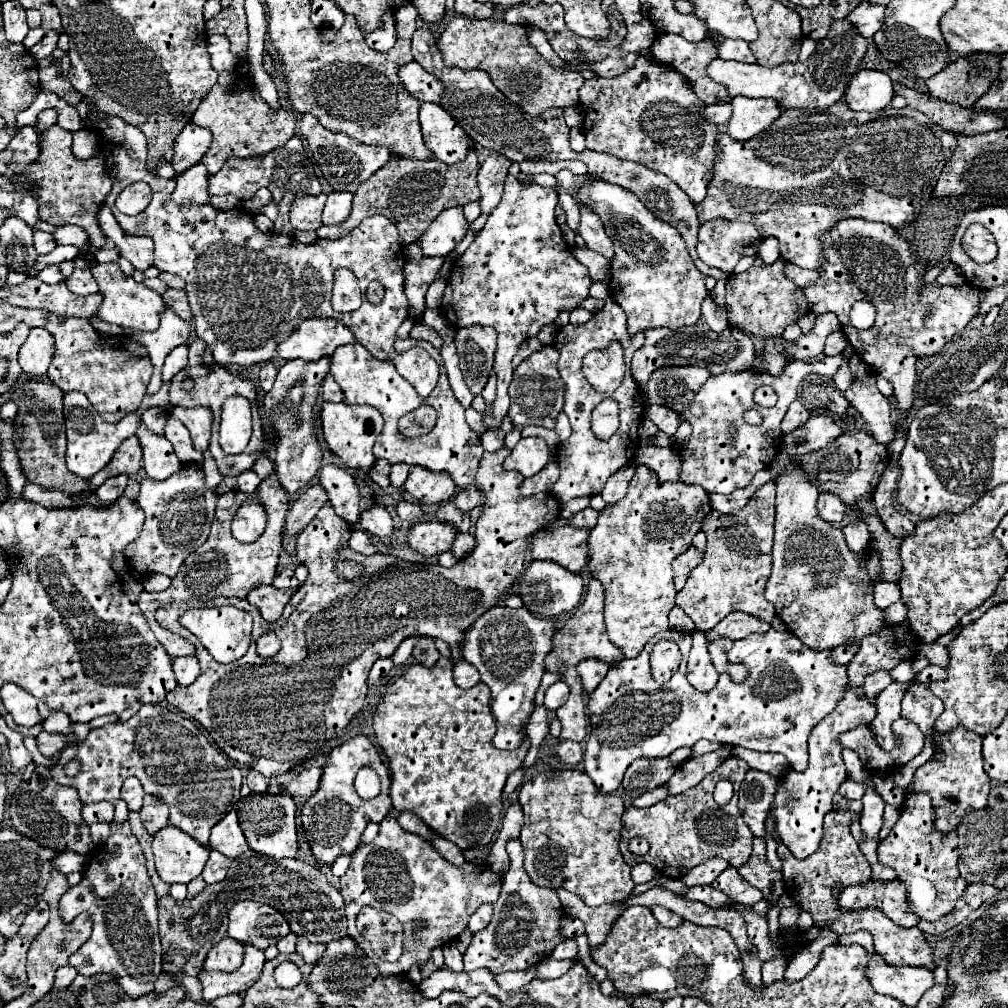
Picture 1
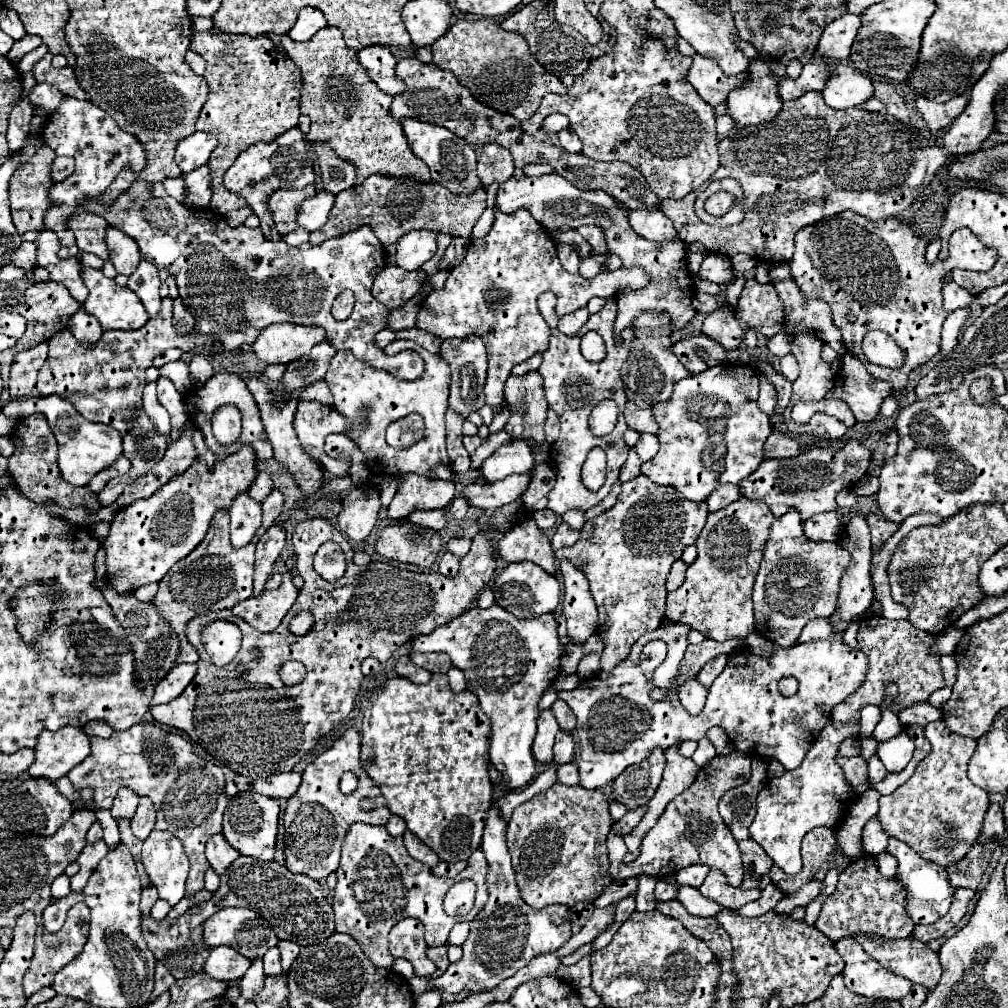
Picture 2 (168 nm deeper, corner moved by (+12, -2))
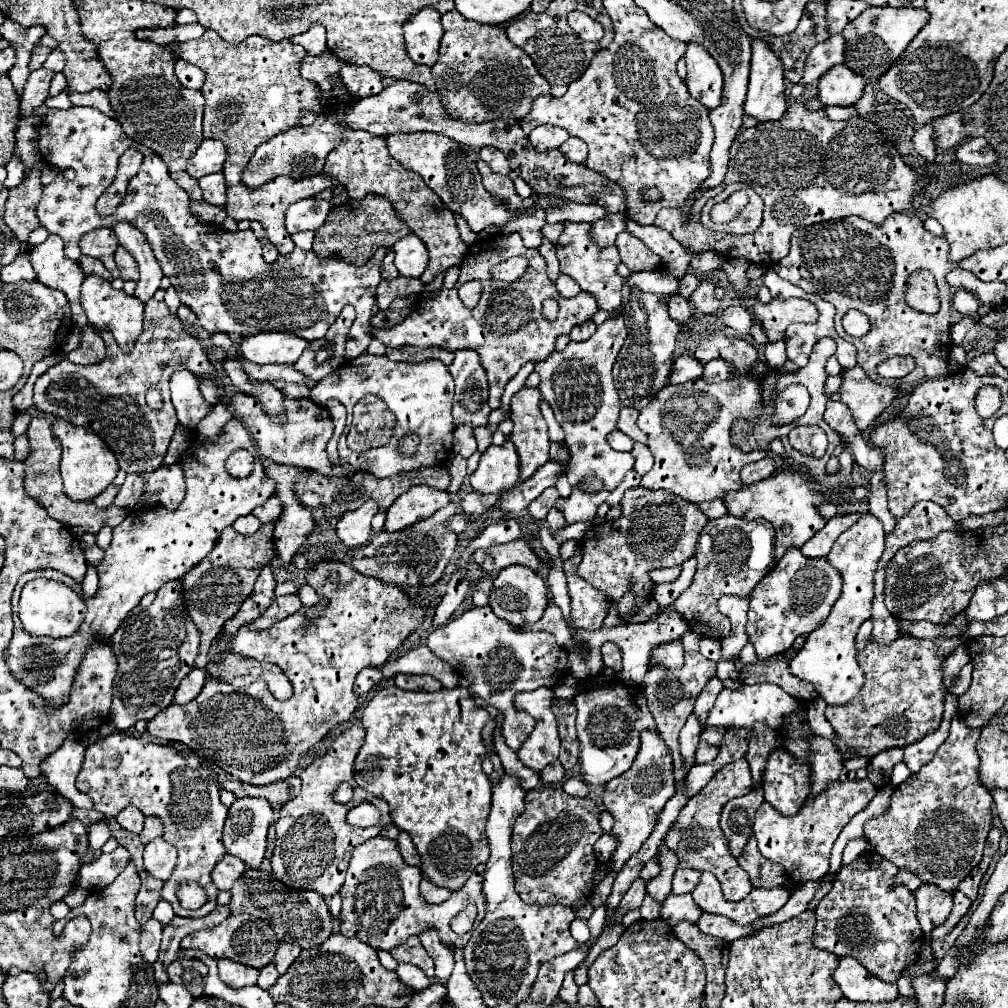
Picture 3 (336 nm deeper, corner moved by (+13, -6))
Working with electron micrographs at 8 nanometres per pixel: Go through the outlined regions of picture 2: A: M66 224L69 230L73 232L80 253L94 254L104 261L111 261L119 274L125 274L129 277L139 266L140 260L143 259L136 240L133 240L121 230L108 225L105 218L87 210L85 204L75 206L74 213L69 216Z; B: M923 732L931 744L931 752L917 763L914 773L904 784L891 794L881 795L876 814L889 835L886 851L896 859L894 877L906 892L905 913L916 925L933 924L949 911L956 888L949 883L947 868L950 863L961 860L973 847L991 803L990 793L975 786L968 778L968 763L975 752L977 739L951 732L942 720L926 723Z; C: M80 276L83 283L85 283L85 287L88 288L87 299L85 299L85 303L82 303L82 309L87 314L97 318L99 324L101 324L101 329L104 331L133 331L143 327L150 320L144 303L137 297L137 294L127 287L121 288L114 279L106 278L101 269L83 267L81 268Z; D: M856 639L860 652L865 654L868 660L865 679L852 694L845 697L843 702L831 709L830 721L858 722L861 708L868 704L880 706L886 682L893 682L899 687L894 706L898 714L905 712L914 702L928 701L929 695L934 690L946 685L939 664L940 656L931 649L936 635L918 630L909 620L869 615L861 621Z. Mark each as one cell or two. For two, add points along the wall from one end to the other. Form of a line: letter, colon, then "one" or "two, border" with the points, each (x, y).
A: two, border (108, 225), (104, 229), (104, 241), (110, 260)
B: two, border (889, 836), (894, 835), (905, 841), (922, 857), (930, 861), (936, 861), (946, 869)
C: one
D: one

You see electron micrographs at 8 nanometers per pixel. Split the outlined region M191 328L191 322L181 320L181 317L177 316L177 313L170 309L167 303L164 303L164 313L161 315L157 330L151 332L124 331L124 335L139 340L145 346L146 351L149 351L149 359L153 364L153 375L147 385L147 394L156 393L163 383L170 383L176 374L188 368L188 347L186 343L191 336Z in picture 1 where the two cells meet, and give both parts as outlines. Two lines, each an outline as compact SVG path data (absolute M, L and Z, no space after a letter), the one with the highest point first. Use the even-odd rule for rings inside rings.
M164 303L164 313L161 315L160 325L157 330L146 331L124 331L124 335L139 340L146 351L149 351L149 359L153 364L153 375L147 385L146 393L152 394L159 391L163 385L162 365L166 356L177 346L187 345L191 336L191 322L181 320L174 310Z
M187 345L177 346L166 356L162 365L163 383L170 383L170 380L185 368L188 368L188 347Z

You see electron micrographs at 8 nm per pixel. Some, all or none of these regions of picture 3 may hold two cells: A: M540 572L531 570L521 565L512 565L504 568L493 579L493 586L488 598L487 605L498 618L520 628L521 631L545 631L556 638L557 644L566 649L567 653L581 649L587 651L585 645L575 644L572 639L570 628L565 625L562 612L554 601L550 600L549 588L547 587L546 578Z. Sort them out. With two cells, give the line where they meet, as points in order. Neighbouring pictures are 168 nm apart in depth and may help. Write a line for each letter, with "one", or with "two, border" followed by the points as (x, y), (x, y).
A: two, border (550, 600), (538, 619), (525, 623), (520, 628)

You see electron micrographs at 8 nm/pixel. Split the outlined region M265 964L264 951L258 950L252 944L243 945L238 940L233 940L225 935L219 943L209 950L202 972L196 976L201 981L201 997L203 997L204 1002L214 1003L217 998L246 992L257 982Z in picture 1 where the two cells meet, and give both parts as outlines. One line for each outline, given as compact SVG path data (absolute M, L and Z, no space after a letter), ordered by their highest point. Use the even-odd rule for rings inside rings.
M225 935L207 953L203 970L226 973L234 972L234 970L238 970L242 966L244 954L245 948L243 943Z
M245 944L245 954L242 966L234 972L219 972L202 970L196 976L201 981L204 1002L214 1003L215 999L231 994L241 994L249 990L266 964L264 951L258 950L252 944Z

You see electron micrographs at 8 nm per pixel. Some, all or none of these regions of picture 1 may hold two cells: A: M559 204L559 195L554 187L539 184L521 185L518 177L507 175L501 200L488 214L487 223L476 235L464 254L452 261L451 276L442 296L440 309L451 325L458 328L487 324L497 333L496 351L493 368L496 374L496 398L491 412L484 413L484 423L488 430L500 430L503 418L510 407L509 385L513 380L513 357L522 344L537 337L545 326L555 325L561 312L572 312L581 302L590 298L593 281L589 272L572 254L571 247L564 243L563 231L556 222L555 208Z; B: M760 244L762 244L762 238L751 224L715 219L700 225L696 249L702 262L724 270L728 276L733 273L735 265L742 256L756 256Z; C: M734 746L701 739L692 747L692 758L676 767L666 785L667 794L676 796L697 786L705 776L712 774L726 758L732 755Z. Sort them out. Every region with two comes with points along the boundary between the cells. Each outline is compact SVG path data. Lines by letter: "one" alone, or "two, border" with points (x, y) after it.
A: one
B: one
C: two, border (724, 746), (708, 751), (692, 757)

